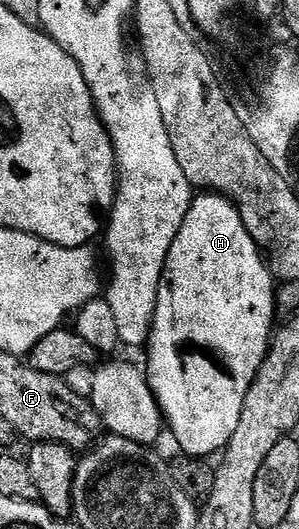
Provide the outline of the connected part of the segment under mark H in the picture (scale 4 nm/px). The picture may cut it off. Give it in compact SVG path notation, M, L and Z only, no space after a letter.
M204 192L196 196L167 257L167 272L159 289L149 342L151 389L169 426L169 433L175 436L176 443L191 459L226 450L239 430L243 414L247 411L247 398L263 372L273 345L273 334L277 329L275 313L277 282L235 204L218 193Z

